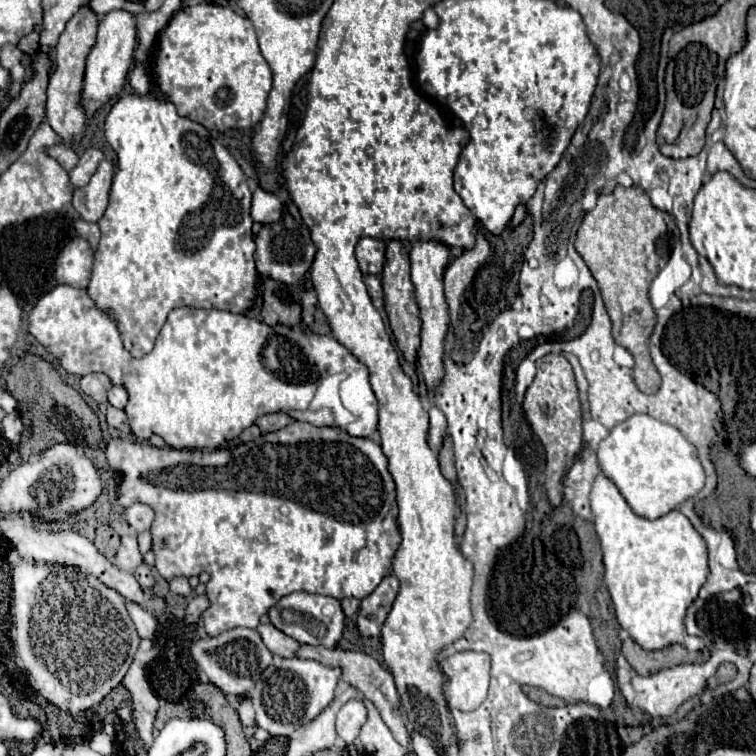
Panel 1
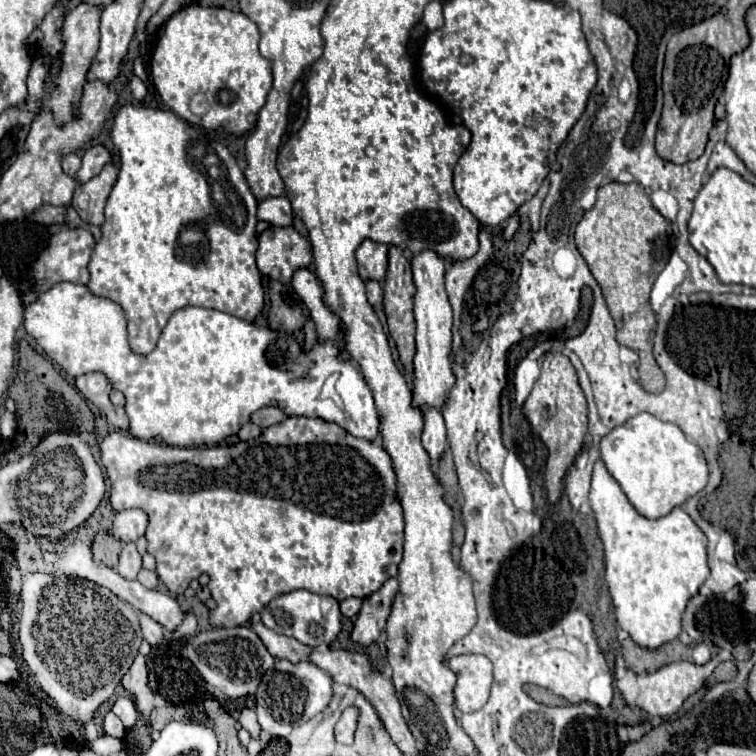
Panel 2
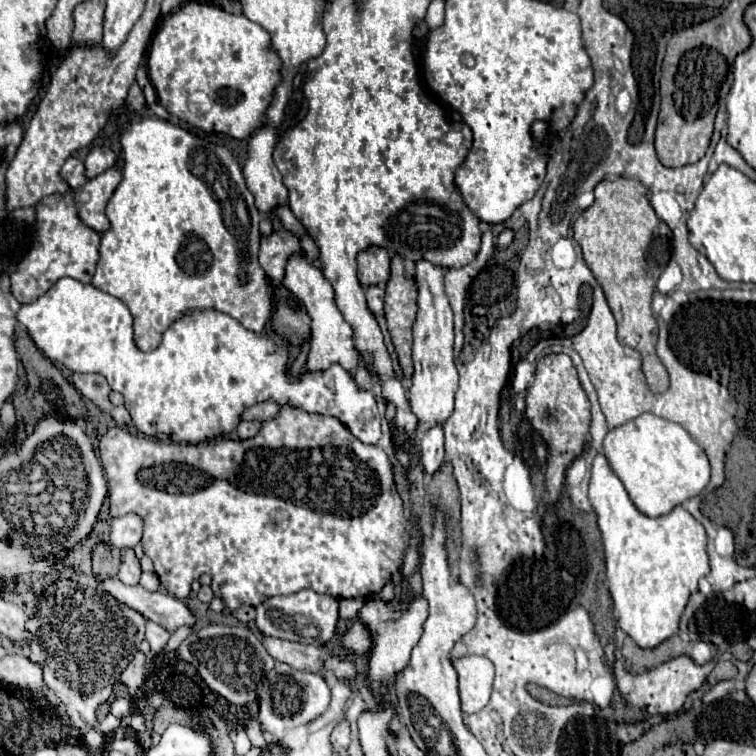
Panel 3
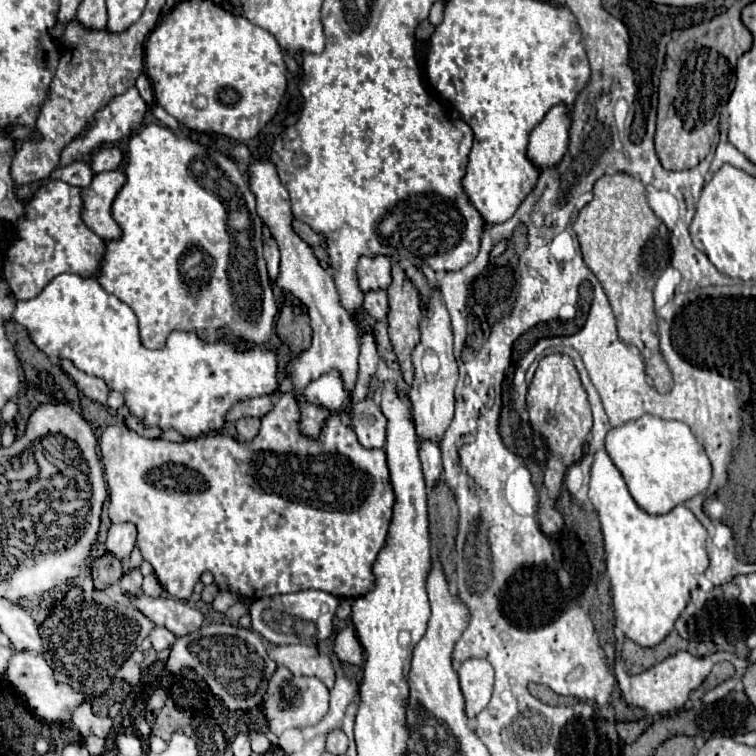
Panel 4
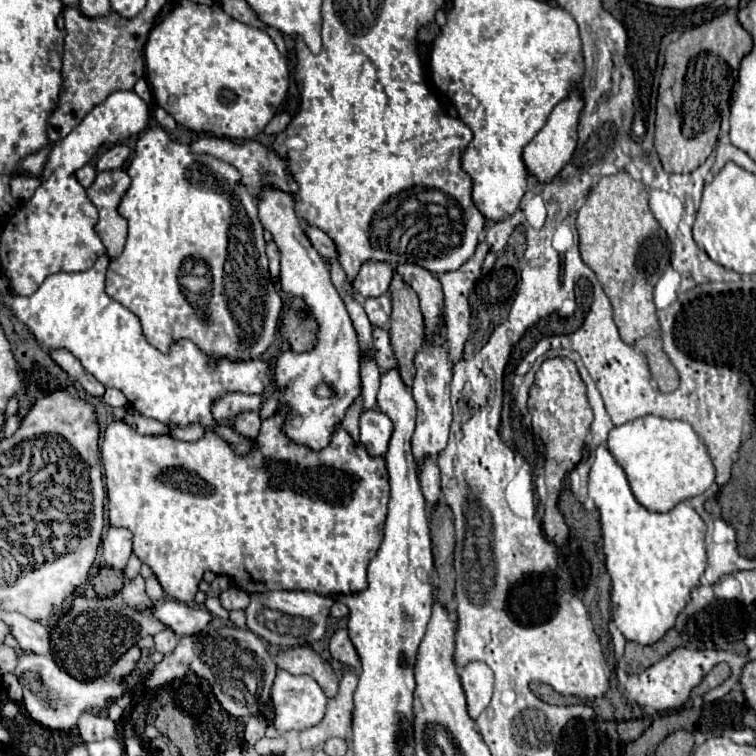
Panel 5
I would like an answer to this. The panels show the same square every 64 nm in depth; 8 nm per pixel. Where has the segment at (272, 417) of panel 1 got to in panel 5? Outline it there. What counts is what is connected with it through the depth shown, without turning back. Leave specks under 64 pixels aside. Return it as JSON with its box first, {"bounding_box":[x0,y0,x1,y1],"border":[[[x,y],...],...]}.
{"bounding_box":[212,394,262,422],"border":[[[226,394],[224,398],[220,398],[214,408],[212,414],[218,422],[226,420],[226,418],[234,418],[242,412],[260,412],[262,408],[262,396],[256,394]]]}

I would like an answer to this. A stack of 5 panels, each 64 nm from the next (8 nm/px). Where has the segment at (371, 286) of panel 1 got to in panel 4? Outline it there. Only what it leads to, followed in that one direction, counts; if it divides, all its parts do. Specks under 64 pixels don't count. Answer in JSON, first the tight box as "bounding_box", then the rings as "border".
{"bounding_box":[364,290,388,320],"border":[[[386,290],[368,292],[368,294],[364,296],[364,312],[366,312],[372,320],[384,320],[386,314],[388,314]]]}

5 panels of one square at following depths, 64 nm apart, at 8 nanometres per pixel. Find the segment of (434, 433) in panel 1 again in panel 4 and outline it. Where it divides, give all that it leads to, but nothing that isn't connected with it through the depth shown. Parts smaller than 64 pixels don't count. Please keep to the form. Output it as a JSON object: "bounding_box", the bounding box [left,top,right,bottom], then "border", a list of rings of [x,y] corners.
{"bounding_box":[420,440,442,488],"border":[[[422,440],[420,442],[420,460],[426,478],[426,486],[432,488],[442,476],[442,452],[438,440]]]}

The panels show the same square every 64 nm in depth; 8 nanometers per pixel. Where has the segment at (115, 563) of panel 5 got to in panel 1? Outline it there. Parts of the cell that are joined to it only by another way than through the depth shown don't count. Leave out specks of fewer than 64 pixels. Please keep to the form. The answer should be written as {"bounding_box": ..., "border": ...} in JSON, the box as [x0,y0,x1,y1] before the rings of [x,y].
{"bounding_box":[124,504,154,532],"border":[[[132,504],[130,508],[126,508],[124,512],[124,522],[134,530],[134,532],[144,532],[150,528],[154,520],[154,512],[152,508],[148,508],[148,504]]]}

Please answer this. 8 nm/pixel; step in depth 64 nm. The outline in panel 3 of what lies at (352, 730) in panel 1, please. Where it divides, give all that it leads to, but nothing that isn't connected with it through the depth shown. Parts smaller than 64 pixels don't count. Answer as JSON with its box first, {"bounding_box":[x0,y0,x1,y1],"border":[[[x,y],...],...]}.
{"bounding_box":[332,720,350,748],"border":[[[342,720],[336,724],[332,732],[332,744],[334,748],[346,748],[350,744],[350,724],[348,720]]]}

